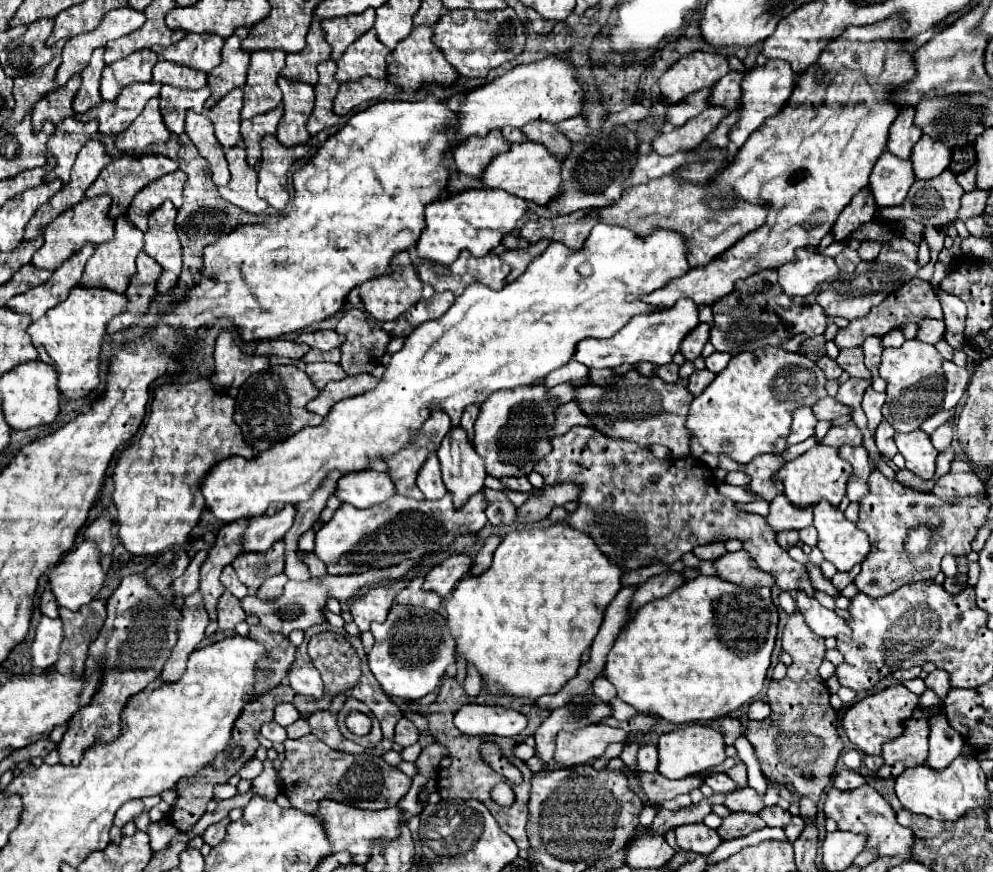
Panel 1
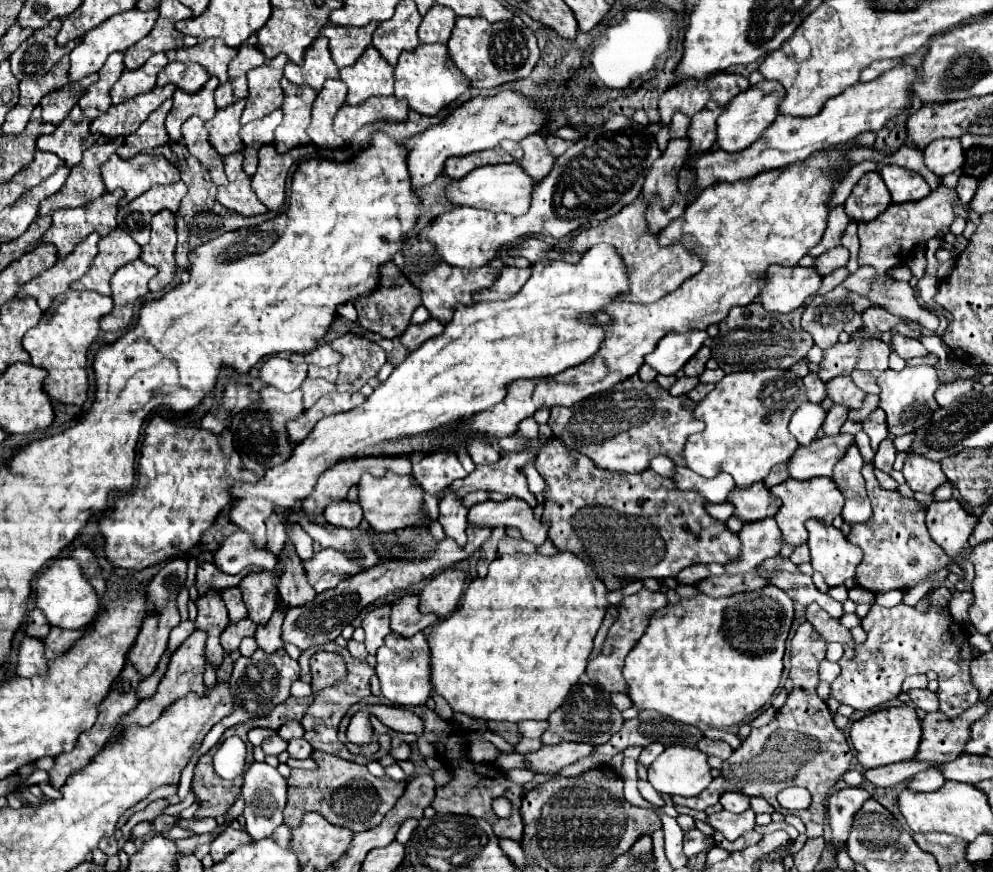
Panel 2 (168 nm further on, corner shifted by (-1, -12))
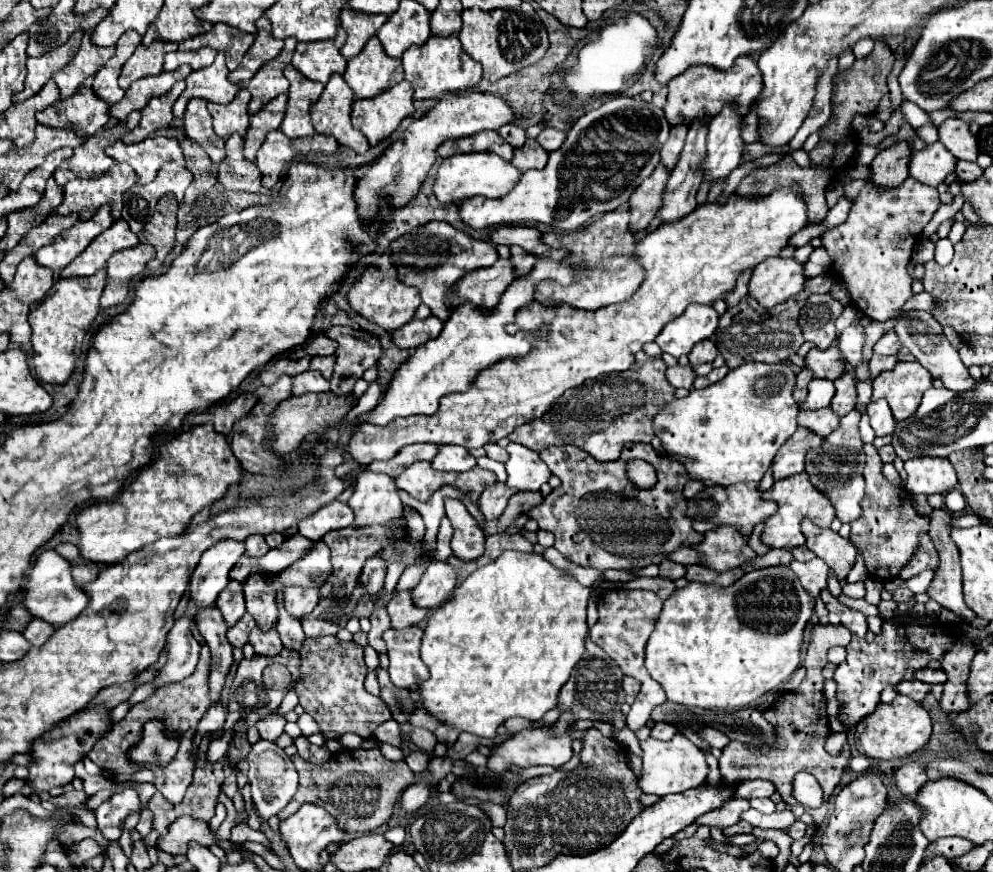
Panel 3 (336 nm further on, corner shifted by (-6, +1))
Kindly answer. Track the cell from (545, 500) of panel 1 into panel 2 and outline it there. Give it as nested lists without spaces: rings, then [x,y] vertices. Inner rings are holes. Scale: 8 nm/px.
[[[504,537],[498,543],[498,555],[502,553],[534,553],[536,547],[532,547],[532,543],[524,541],[524,539],[512,539],[512,537]]]

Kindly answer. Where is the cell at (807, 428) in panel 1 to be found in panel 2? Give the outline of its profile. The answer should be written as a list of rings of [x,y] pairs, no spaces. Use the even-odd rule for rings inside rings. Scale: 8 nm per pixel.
[[[804,403],[794,411],[790,419],[790,433],[798,439],[800,445],[808,445],[816,437],[824,419],[826,419],[826,409],[822,405]]]

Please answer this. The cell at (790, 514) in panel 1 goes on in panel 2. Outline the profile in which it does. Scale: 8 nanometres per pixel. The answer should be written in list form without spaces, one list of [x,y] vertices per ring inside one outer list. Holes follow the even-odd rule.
[[[774,517],[746,523],[742,531],[738,533],[742,547],[740,557],[736,561],[726,563],[728,575],[742,575],[748,571],[754,571],[762,561],[776,557],[782,547],[782,533],[774,521]]]

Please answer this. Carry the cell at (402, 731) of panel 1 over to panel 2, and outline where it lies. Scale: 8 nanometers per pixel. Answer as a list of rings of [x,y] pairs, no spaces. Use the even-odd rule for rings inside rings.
[[[392,737],[392,749],[390,749],[390,755],[392,755],[396,761],[408,759],[408,757],[410,757],[410,745],[398,741],[396,737]]]

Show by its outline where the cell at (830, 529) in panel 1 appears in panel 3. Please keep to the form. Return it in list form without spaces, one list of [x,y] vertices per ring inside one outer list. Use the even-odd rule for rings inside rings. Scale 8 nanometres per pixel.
[[[809,518],[801,522],[801,530],[807,538],[805,546],[813,550],[821,560],[825,560],[825,564],[835,572],[839,580],[845,580],[857,558],[857,550],[851,540],[839,536],[831,528],[815,526]]]

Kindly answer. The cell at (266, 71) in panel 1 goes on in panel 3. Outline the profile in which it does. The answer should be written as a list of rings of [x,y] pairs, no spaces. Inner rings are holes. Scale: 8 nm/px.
[[[287,38],[281,54],[277,58],[269,60],[267,64],[263,64],[259,68],[259,72],[245,84],[245,88],[251,92],[249,114],[259,112],[269,100],[273,100],[275,96],[279,96],[283,92],[287,92],[289,82],[283,76],[283,68],[291,62],[295,46],[297,46],[297,40],[295,38]]]

